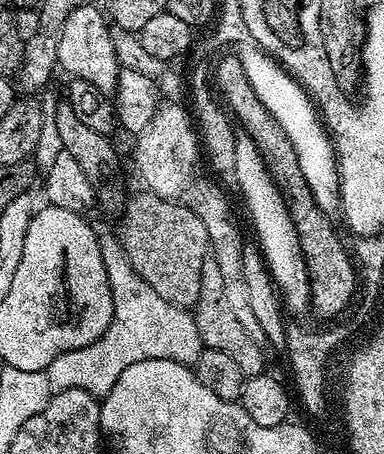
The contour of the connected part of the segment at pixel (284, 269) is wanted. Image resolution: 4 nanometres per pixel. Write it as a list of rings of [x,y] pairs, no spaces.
[[[232,119],[234,128],[234,142],[237,149],[237,179],[239,197],[244,198],[247,210],[256,232],[256,242],[261,250],[266,269],[282,299],[282,308],[290,308],[292,312],[302,312],[304,306],[311,306],[309,272],[306,268],[305,257],[302,256],[298,234],[294,229],[294,222],[290,218],[289,210],[278,192],[273,178],[269,175],[262,160],[261,153],[254,145],[250,134],[242,128],[239,121]]]

